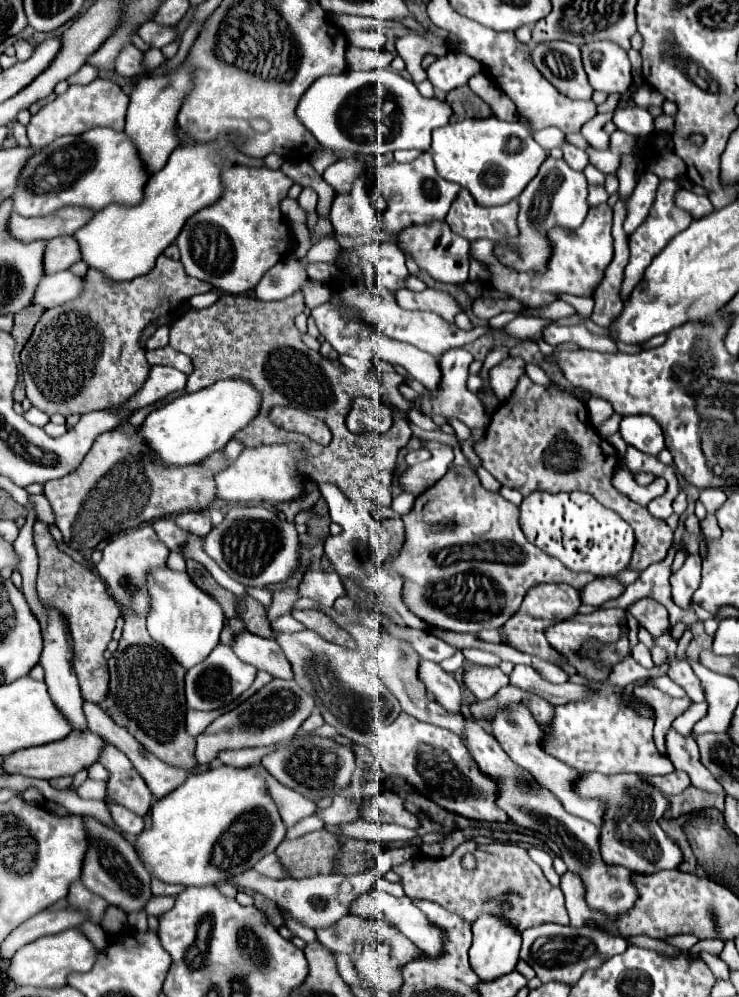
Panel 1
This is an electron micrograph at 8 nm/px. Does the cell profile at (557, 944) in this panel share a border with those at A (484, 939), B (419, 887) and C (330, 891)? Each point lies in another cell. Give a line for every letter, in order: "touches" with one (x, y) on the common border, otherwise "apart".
A: touches (520, 945)
B: touches (545, 923)
C: apart

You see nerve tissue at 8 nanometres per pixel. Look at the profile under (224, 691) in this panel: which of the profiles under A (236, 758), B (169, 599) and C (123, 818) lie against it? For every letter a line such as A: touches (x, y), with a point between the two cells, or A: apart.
A: apart
B: touches (204, 658)
C: apart

